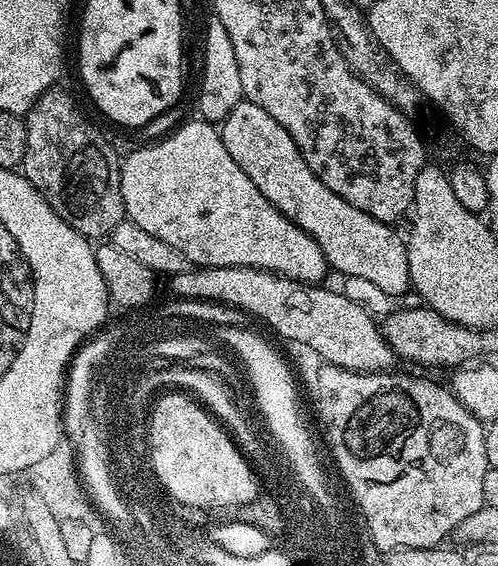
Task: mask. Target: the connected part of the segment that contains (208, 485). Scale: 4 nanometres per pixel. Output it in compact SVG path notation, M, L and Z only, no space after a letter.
M166 393L161 396L153 404L152 410L148 415L148 425L150 423L150 449L148 445L148 455L150 451L150 463L154 466L154 475L156 478L162 482L162 487L167 491L168 494L171 495L169 498L173 500L175 504L183 503L187 508L192 506L195 503L198 504L207 504L210 502L230 502L235 505L240 505L243 499L251 496L252 485L256 482L256 476L253 471L250 469L249 463L246 462L244 456L242 456L241 451L238 449L237 443L234 442L233 439L230 438L229 434L224 430L221 423L218 422L217 419L214 418L213 415L210 414L209 411L206 410L205 407L202 406L201 403L195 401L189 394L186 393Z

